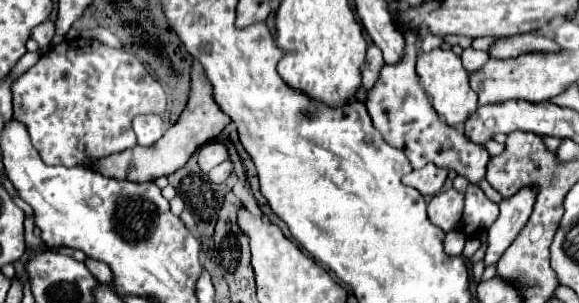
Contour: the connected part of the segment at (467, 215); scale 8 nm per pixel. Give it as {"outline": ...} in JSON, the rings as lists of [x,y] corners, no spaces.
{"outline":[[[469,183],[465,191],[465,211],[455,229],[467,237],[475,237],[479,231],[489,229],[497,217],[499,205],[489,201],[479,185]]]}

